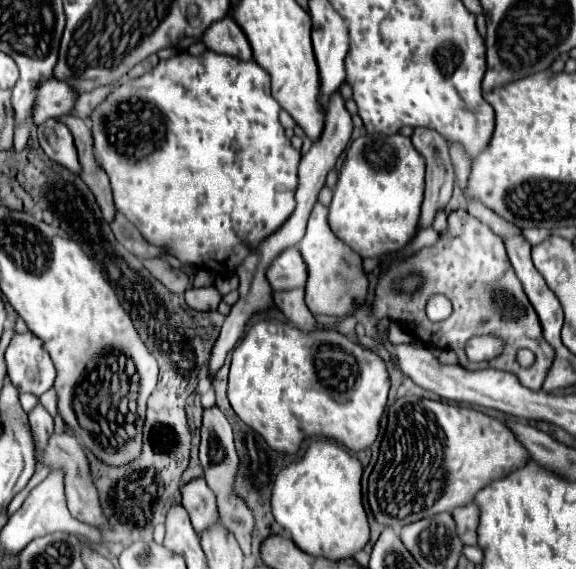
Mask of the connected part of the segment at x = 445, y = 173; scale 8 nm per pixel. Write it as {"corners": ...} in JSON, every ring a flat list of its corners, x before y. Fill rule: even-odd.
{"corners":[[415,128,413,146,425,158,427,176,425,176,425,200,421,206,419,232,433,226,433,220,439,210,445,210,455,186,455,170,449,158,447,140,429,128]]}

